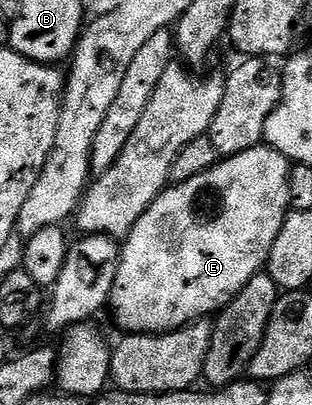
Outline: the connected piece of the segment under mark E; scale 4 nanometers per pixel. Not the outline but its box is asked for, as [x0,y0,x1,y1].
[108,145,289,335]

